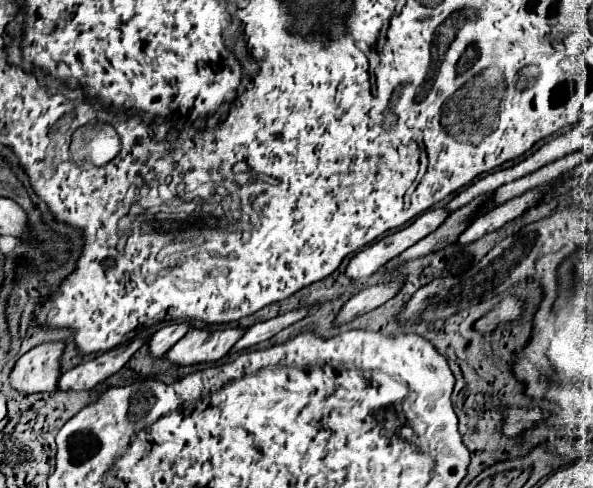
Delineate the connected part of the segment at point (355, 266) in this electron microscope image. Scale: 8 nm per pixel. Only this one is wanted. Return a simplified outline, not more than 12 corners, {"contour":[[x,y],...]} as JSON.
{"contour":[[444,208],[428,210],[406,228],[352,256],[350,280],[370,278],[388,260],[434,232]]}

